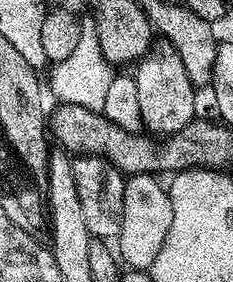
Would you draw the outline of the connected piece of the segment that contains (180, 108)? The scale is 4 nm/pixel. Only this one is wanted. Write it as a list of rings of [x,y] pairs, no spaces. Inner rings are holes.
[[[164,40],[154,41],[144,58],[136,63],[137,87],[139,88],[139,112],[143,112],[143,127],[150,135],[164,136],[179,132],[189,122],[194,121],[197,110],[197,94],[192,80],[183,68],[179,52]]]

